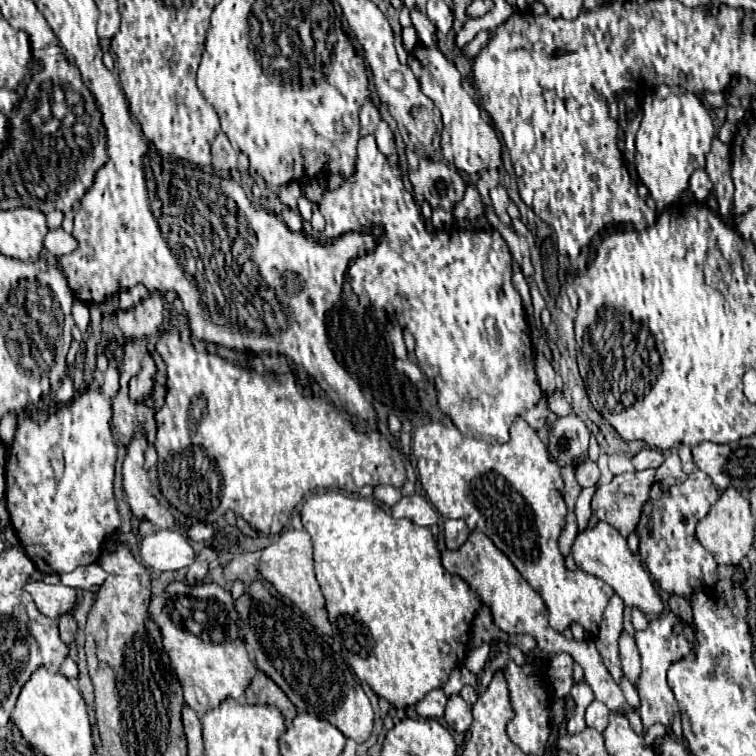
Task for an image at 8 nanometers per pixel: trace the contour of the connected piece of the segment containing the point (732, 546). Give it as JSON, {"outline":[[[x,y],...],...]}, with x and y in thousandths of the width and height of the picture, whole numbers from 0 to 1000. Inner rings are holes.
{"outline":[[[963,644],[942,668],[939,679],[921,694],[921,710],[929,724],[942,731],[950,747],[976,747],[989,734],[997,716],[997,684],[992,681],[989,660],[984,660],[971,644]]]}

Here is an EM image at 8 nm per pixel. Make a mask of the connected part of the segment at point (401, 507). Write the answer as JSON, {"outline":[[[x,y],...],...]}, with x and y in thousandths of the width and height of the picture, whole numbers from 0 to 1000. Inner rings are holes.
{"outline":[[[553,652],[542,655],[542,657],[532,657],[519,671],[519,684],[524,684],[524,687],[542,687],[548,694],[558,694],[558,697],[571,697],[571,694],[579,692],[579,679]]]}

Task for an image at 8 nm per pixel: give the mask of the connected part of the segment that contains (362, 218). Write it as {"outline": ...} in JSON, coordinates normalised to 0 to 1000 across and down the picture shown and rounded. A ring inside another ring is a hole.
{"outline":[[[487,179],[487,181],[479,181],[476,187],[474,187],[474,208],[471,208],[471,221],[468,221],[471,226],[460,234],[460,239],[452,245],[452,247],[447,247],[447,250],[442,250],[442,253],[429,253],[429,258],[426,258],[426,266],[421,269],[423,271],[423,282],[426,282],[426,287],[431,290],[431,303],[429,303],[429,313],[437,313],[437,316],[442,316],[442,313],[447,313],[447,311],[452,311],[452,308],[463,308],[463,306],[481,306],[481,308],[489,308],[489,300],[500,300],[500,311],[497,311],[497,324],[495,324],[495,329],[492,332],[487,332],[481,340],[474,340],[474,343],[468,343],[466,348],[463,348],[463,353],[460,353],[460,364],[463,364],[463,377],[466,377],[466,382],[468,382],[468,388],[474,390],[474,396],[476,396],[476,401],[479,403],[495,403],[495,406],[503,406],[503,409],[508,409],[511,411],[512,418],[517,423],[524,423],[525,427],[532,427],[534,433],[542,435],[542,440],[548,443],[548,448],[550,448],[550,475],[553,475],[553,483],[558,480],[558,491],[574,504],[574,509],[577,509],[577,517],[579,517],[579,538],[585,541],[585,546],[590,546],[603,562],[606,562],[606,557],[611,557],[630,578],[635,578],[635,581],[640,581],[640,583],[651,583],[651,586],[669,586],[672,583],[672,565],[675,565],[675,560],[677,560],[677,554],[680,552],[690,552],[690,554],[696,554],[706,567],[712,567],[712,565],[728,565],[730,562],[730,557],[735,554],[735,549],[722,538],[722,525],[720,525],[720,520],[714,517],[714,509],[709,507],[709,496],[706,496],[706,485],[704,485],[704,480],[706,480],[706,467],[704,467],[704,454],[701,454],[701,438],[698,438],[698,427],[696,427],[696,411],[693,411],[693,403],[690,403],[690,396],[688,396],[688,388],[680,382],[680,377],[677,377],[677,372],[675,372],[675,366],[677,366],[677,337],[675,337],[675,329],[672,329],[672,324],[669,324],[669,319],[661,313],[661,308],[656,303],[640,303],[640,304],[626,304],[620,306],[616,303],[593,303],[593,306],[579,306],[577,311],[574,308],[566,308],[563,306],[563,300],[561,298],[556,298],[556,295],[561,295],[558,292],[558,284],[556,284],[556,274],[550,271],[550,266],[545,263],[545,258],[534,250],[534,245],[532,245],[532,237],[529,237],[529,224],[526,221],[516,221],[513,218],[513,210],[508,208],[508,205],[503,205],[503,200],[500,200],[500,194],[497,194],[497,184],[492,181],[492,179]]]}

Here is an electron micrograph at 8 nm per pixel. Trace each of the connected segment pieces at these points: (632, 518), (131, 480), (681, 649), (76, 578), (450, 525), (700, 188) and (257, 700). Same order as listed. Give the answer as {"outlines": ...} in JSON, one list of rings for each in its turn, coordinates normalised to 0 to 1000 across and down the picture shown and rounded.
{"outlines":[[[[854,620],[854,623],[839,623],[839,626],[823,626],[823,628],[812,628],[812,634],[799,642],[791,644],[786,657],[783,657],[783,676],[794,689],[807,692],[810,697],[815,697],[825,710],[831,710],[847,687],[849,671],[860,657],[860,644],[865,639],[865,620]]],[[[185,567],[167,591],[167,604],[161,612],[161,647],[177,684],[198,689],[206,700],[228,700],[233,692],[225,671],[214,668],[201,655],[201,636],[190,620],[193,591],[193,570]]],[[[881,808],[878,813],[868,816],[860,821],[857,832],[852,835],[841,835],[841,853],[847,861],[847,872],[849,872],[849,896],[844,909],[847,917],[847,948],[852,954],[852,964],[857,964],[862,956],[878,956],[886,959],[892,946],[897,943],[897,930],[892,925],[889,911],[884,909],[881,901],[881,888],[889,877],[899,874],[902,869],[907,869],[907,864],[913,864],[915,858],[915,845],[918,845],[918,835],[907,827],[905,829],[905,840],[892,840],[889,837],[889,824],[894,821],[894,813],[889,808]]],[[[116,747],[116,750],[101,750],[93,758],[85,758],[79,763],[79,771],[98,776],[98,779],[127,779],[138,771],[138,766],[143,763],[143,758],[130,747]]],[[[593,687],[586,696],[586,706],[590,710],[593,726],[606,726],[622,708],[622,700],[611,687]]],[[[921,224],[915,229],[915,237],[913,237],[913,247],[910,250],[913,250],[913,255],[918,258],[921,266],[931,266],[934,258],[937,258],[937,253],[942,250],[942,239],[939,239],[937,229],[931,224]]],[[[341,888],[336,901],[331,903],[325,914],[325,927],[328,931],[356,931],[368,935],[378,951],[378,959],[384,959],[386,951],[392,948],[392,935],[384,930],[378,917],[347,888]]]]}

